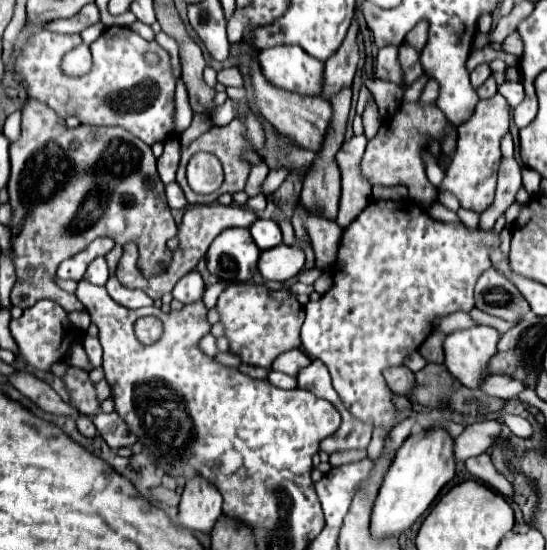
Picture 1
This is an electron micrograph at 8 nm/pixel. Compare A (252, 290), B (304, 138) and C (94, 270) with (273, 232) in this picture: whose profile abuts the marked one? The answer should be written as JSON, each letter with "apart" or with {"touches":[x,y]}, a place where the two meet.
{"A":"apart","B":"apart","C":"apart"}

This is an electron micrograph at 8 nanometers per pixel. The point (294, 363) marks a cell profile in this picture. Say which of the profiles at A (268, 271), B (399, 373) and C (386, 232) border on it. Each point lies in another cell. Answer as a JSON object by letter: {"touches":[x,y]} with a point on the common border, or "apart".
{"A":"apart","B":"apart","C":{"touches":[306,353]}}

